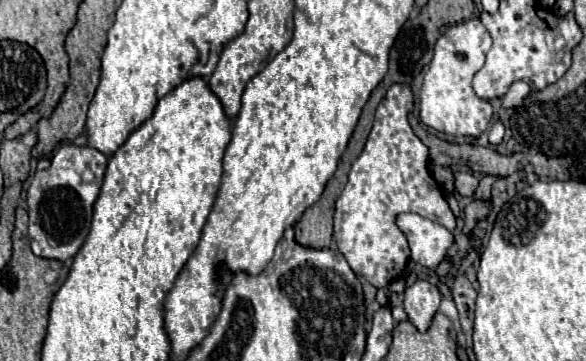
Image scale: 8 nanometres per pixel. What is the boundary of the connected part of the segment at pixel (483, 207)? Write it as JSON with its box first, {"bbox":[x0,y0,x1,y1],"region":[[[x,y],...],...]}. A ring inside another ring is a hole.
{"bbox":[462,200,488,234],"region":[[[474,200],[474,202],[470,202],[466,208],[464,208],[464,228],[462,228],[462,232],[464,234],[470,234],[472,232],[472,228],[476,226],[476,222],[478,220],[482,220],[484,216],[488,214],[488,204],[486,202],[482,202],[482,200]]]}

